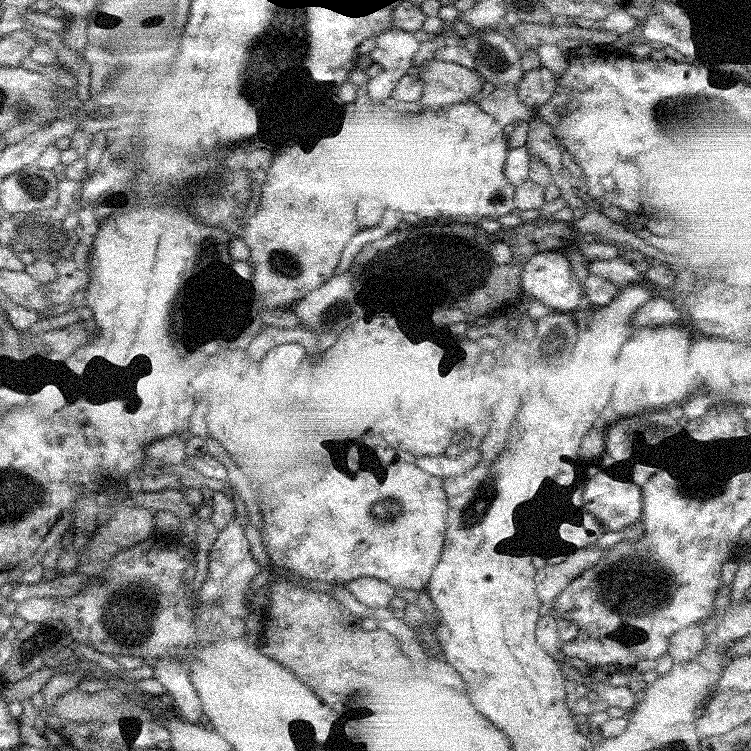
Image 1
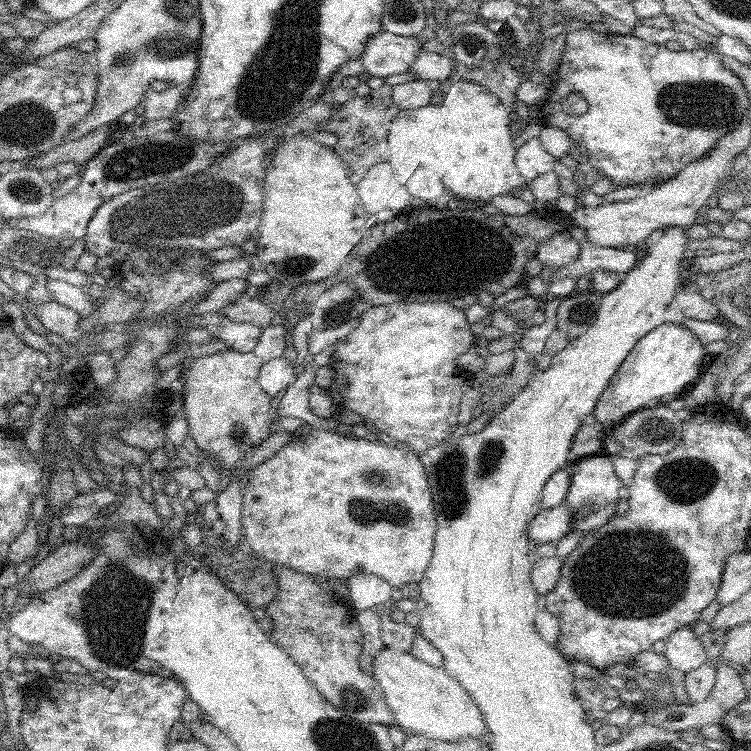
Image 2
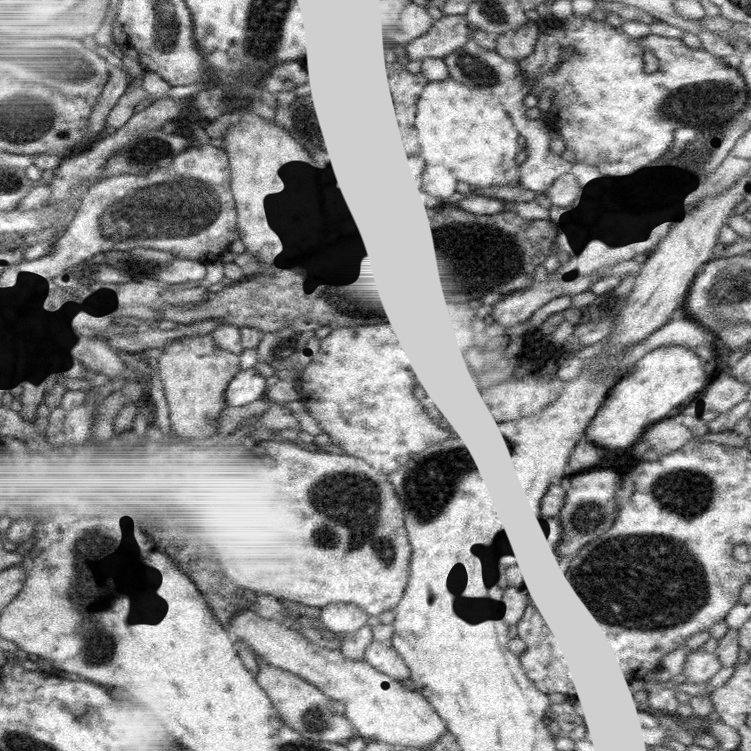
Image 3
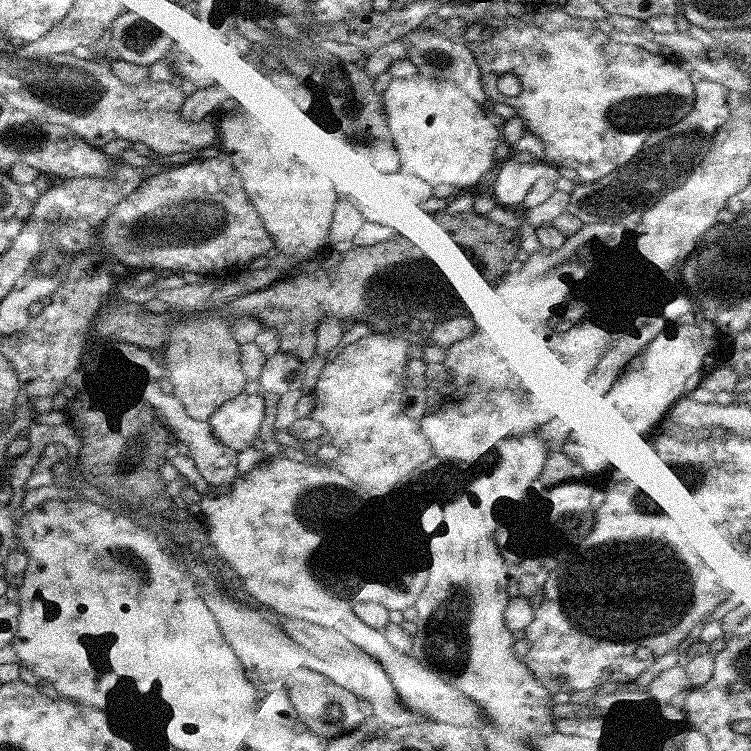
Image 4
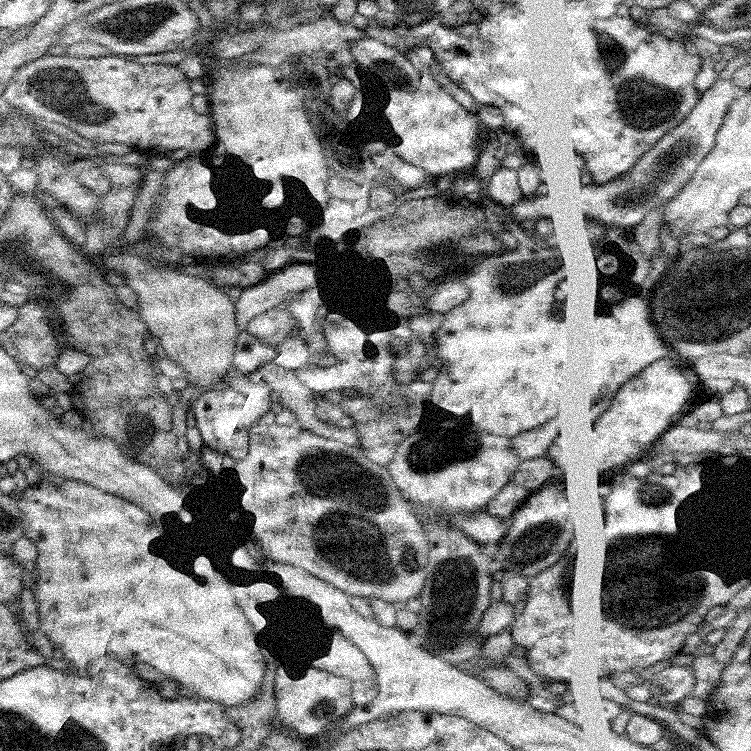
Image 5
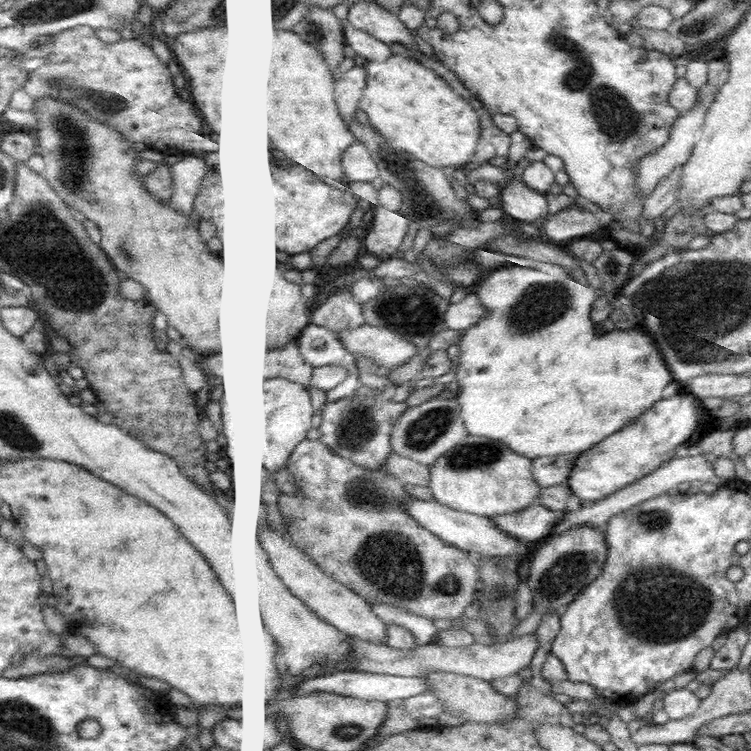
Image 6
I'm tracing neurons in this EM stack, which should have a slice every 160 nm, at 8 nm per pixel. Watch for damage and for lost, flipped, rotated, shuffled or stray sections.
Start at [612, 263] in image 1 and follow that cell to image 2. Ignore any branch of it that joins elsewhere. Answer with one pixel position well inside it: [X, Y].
[591, 259]

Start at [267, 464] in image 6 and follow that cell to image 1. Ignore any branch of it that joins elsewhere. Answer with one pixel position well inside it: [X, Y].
[280, 360]

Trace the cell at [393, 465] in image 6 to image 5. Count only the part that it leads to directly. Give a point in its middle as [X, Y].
[293, 396]

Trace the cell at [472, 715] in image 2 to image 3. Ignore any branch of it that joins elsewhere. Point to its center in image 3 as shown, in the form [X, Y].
[381, 711]

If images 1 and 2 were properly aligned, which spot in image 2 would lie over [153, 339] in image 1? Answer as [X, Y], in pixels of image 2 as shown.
[158, 349]

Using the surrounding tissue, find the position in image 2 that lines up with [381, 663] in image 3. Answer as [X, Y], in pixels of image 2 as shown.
[409, 643]

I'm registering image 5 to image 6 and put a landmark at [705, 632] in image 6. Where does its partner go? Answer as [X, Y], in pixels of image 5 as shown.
[692, 612]

